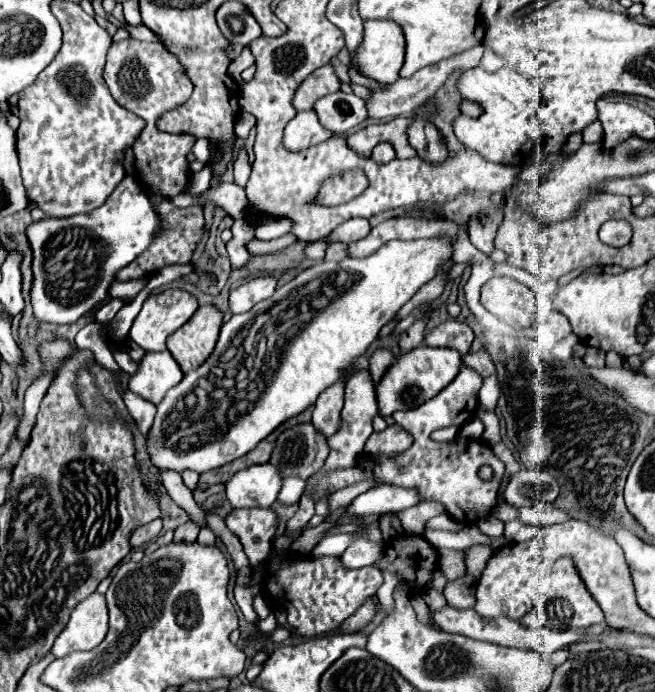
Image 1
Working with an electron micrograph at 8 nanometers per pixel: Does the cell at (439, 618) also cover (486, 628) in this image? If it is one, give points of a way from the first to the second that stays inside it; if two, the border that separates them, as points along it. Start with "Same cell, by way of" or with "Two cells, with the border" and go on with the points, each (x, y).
Same cell, by way of (483, 636)

